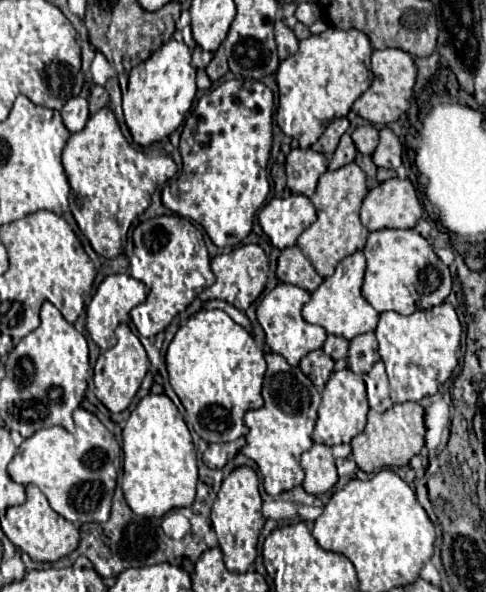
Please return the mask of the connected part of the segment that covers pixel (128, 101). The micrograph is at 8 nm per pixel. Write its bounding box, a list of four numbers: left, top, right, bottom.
[122,38,198,148]

